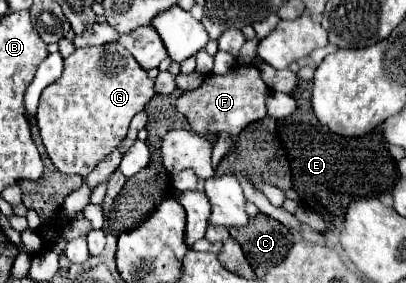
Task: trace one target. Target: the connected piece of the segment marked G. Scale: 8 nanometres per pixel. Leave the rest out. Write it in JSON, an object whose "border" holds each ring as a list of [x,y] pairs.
{"border":[[[120,43],[76,49],[64,59],[64,71],[42,91],[36,121],[54,167],[86,177],[126,137],[132,117],[154,95],[154,81]]]}

